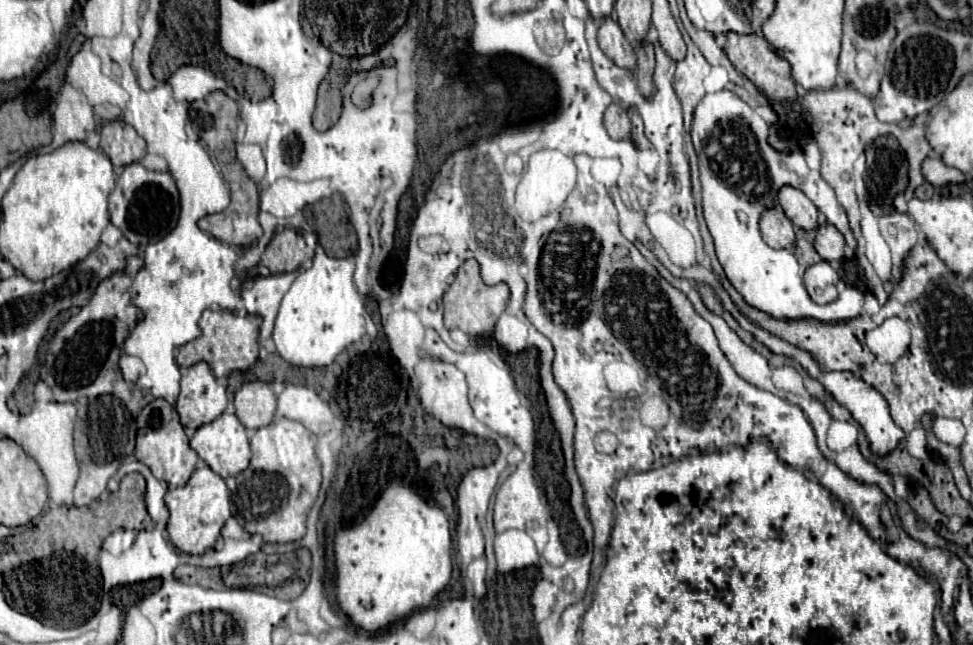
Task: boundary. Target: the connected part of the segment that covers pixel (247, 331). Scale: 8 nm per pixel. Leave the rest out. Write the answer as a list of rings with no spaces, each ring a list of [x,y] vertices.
[[[204,310],[200,318],[202,336],[194,342],[194,346],[198,346],[198,354],[180,354],[180,366],[204,360],[210,364],[216,378],[228,376],[232,370],[248,370],[258,360],[258,326],[258,316],[236,314],[230,310]]]

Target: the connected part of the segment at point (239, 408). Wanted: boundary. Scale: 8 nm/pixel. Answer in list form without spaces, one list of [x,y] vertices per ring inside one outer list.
[[[246,382],[234,394],[234,408],[240,422],[248,430],[256,430],[272,422],[276,410],[276,394],[266,382]]]

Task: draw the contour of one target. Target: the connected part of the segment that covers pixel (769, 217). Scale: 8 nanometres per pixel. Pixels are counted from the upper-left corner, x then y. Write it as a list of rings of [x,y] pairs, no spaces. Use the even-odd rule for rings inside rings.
[[[780,206],[768,210],[762,214],[760,220],[760,230],[762,238],[768,246],[780,250],[780,248],[794,248],[796,246],[796,234],[794,226],[788,220],[788,216],[782,212]]]

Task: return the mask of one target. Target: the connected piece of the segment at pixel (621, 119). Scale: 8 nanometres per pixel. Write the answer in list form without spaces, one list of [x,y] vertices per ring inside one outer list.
[[[610,104],[606,114],[604,114],[604,126],[608,130],[608,136],[614,140],[624,140],[630,138],[630,128],[632,122],[626,116],[626,110],[620,108],[618,104]]]

